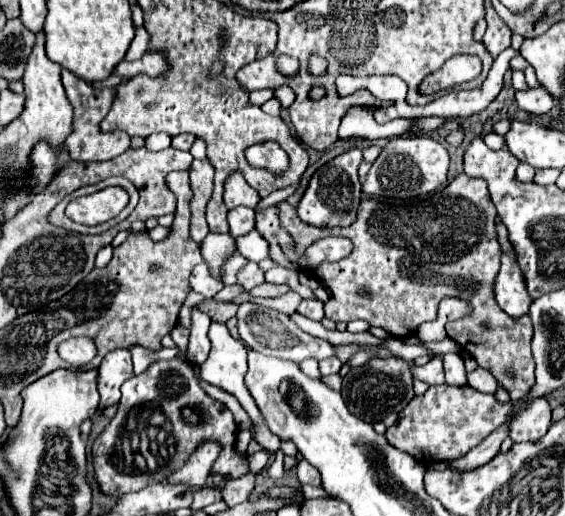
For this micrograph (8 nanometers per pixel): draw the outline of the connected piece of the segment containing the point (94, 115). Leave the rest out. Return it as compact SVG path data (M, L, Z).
M63 70L61 76L63 76L63 88L73 106L73 130L65 138L69 156L77 162L105 162L105 160L111 160L111 158L127 152L131 148L131 138L127 134L101 132L100 129L100 123L109 112L115 98L115 88L95 90L91 84L79 82L79 78L75 78L75 74L71 74L69 70Z

